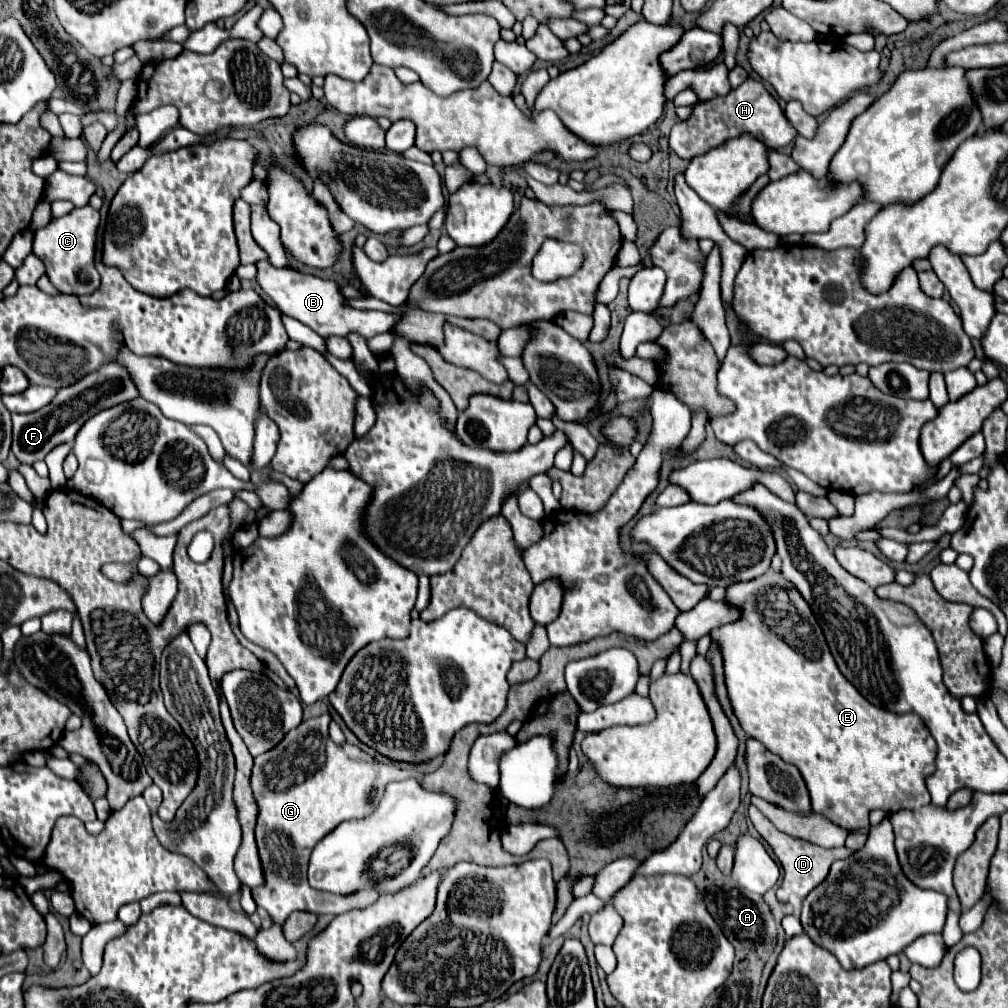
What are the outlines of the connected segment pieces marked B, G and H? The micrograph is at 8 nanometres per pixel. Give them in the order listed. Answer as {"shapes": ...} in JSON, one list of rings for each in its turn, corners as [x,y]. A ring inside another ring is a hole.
{"shapes":[[[[259,260],[257,282],[283,314],[309,326],[325,340],[329,336],[349,336],[349,334],[359,334],[365,340],[369,340],[377,334],[389,332],[389,328],[397,324],[397,314],[387,314],[377,310],[357,310],[349,306],[347,298],[341,294],[341,286],[335,280],[323,280],[319,276],[303,274],[289,268],[273,268],[267,260]]],[[[323,714],[319,718],[311,718],[299,724],[293,732],[289,732],[281,744],[277,744],[273,750],[261,754],[255,758],[253,764],[253,796],[259,806],[259,816],[257,816],[257,826],[255,826],[255,840],[259,848],[259,858],[265,874],[265,884],[253,890],[253,900],[257,902],[259,908],[265,908],[273,920],[283,924],[287,916],[295,910],[305,910],[313,912],[317,916],[321,914],[345,914],[349,910],[361,910],[367,908],[369,904],[375,904],[379,896],[377,892],[357,892],[357,896],[329,896],[327,892],[317,892],[309,888],[307,884],[307,864],[309,864],[309,854],[315,848],[315,844],[329,834],[333,828],[337,828],[345,820],[361,820],[367,818],[381,802],[385,794],[385,786],[391,780],[403,780],[417,776],[417,766],[413,764],[397,764],[385,758],[371,758],[365,752],[361,752],[357,746],[343,744],[335,746],[329,740],[327,734],[329,726],[329,714]]],[[[747,78],[729,96],[715,96],[711,100],[697,102],[691,116],[673,126],[669,146],[679,158],[693,158],[701,152],[707,152],[715,144],[721,144],[723,140],[739,136],[741,132],[751,132],[773,150],[789,146],[799,136],[799,132],[791,126],[791,122],[779,108],[777,100],[767,92],[767,88],[759,80]]]]}

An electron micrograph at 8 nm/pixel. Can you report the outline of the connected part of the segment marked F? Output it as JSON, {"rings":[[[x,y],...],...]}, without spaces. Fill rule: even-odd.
{"rings":[[[113,362],[105,364],[105,368],[99,368],[97,372],[91,372],[89,376],[81,378],[77,384],[73,384],[69,388],[61,388],[57,392],[57,396],[53,398],[53,402],[47,404],[45,408],[37,410],[37,412],[33,412],[29,416],[13,414],[11,452],[15,454],[15,458],[21,464],[33,466],[39,460],[45,460],[45,456],[55,446],[65,444],[65,442],[73,442],[75,434],[85,424],[85,420],[89,420],[91,416],[95,416],[97,412],[101,412],[105,408],[129,402],[129,400],[137,398],[137,396],[139,396],[139,390],[133,384],[133,378],[127,372],[127,368],[121,366],[121,364],[113,364]]]}

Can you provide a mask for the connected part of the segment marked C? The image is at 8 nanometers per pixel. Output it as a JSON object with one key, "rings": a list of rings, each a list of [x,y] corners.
{"rings":[[[89,204],[83,208],[73,208],[69,214],[49,222],[45,228],[35,232],[33,254],[41,258],[47,268],[47,276],[51,284],[63,292],[73,296],[93,294],[99,288],[99,272],[95,270],[95,234],[99,226],[99,212]]]}

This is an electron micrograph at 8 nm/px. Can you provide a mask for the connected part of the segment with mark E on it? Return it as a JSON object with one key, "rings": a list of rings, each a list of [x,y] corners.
{"rings":[[[773,572],[773,574],[763,574],[755,580],[749,580],[749,582],[735,582],[731,586],[727,586],[725,590],[725,602],[729,606],[735,606],[741,616],[739,620],[731,622],[731,624],[725,624],[721,628],[715,628],[711,632],[711,640],[719,646],[721,650],[721,656],[723,656],[723,670],[725,670],[725,686],[727,686],[727,694],[729,694],[729,702],[731,702],[731,708],[741,724],[741,728],[755,740],[763,742],[771,752],[775,752],[777,756],[781,756],[785,762],[793,764],[799,768],[799,772],[803,774],[803,780],[809,788],[809,794],[811,794],[811,804],[813,804],[813,810],[817,814],[823,814],[825,818],[833,820],[835,824],[841,824],[845,830],[861,830],[861,828],[867,828],[869,826],[869,812],[875,810],[875,808],[881,808],[885,812],[897,812],[901,808],[907,808],[907,810],[917,810],[921,806],[927,806],[931,802],[929,798],[929,792],[927,792],[927,786],[925,786],[925,780],[935,772],[935,758],[937,758],[937,744],[933,740],[933,736],[929,734],[929,730],[921,724],[921,718],[915,716],[915,714],[893,714],[889,710],[883,710],[883,708],[877,708],[873,704],[869,704],[845,678],[843,674],[839,672],[835,660],[833,660],[833,654],[829,652],[829,646],[825,642],[825,636],[823,636],[823,630],[811,610],[811,606],[805,602],[805,598],[799,594],[799,590],[783,578],[781,572]]]}

